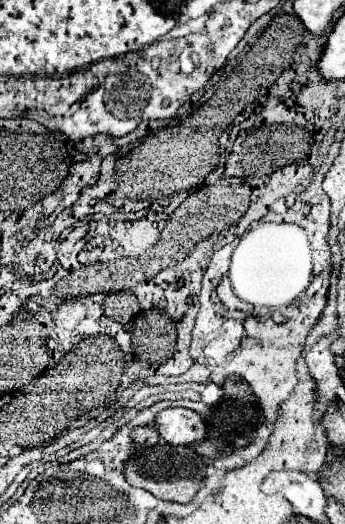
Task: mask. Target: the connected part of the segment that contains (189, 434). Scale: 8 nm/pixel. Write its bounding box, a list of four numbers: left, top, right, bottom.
[155,408,205,444]

